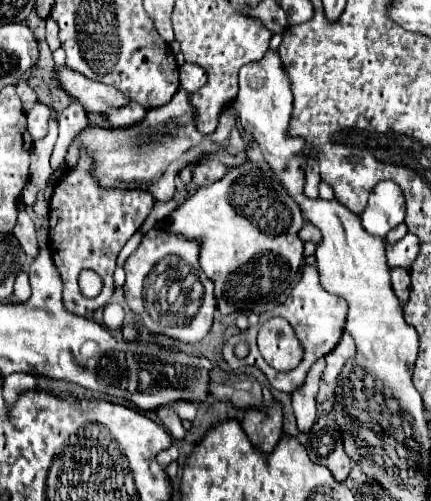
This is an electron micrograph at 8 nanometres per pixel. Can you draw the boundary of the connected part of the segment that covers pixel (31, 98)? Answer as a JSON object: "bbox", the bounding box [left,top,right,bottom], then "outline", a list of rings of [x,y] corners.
{"bbox":[16,82,36,110],"outline":[[[24,82],[24,84],[16,84],[16,94],[20,96],[24,110],[30,110],[36,104],[36,92]]]}

